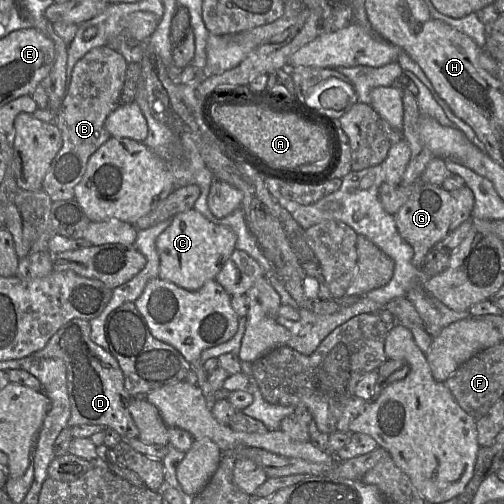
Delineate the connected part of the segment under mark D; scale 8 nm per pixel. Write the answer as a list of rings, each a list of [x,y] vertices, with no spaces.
[[[73,319],[53,335],[47,345],[33,356],[41,359],[58,358],[66,366],[67,390],[71,406],[68,427],[84,424],[112,428],[120,434],[122,441],[139,437],[139,430],[129,411],[131,397],[124,387],[124,374],[117,359],[90,338],[91,325],[88,320]]]

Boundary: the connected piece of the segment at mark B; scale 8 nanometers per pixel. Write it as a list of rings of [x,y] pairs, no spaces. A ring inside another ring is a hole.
[[[108,44],[91,49],[75,64],[66,95],[57,111],[56,125],[61,131],[63,145],[43,180],[43,190],[53,201],[75,198],[75,186],[82,180],[91,155],[111,138],[105,121],[120,105],[127,66],[126,58]]]

